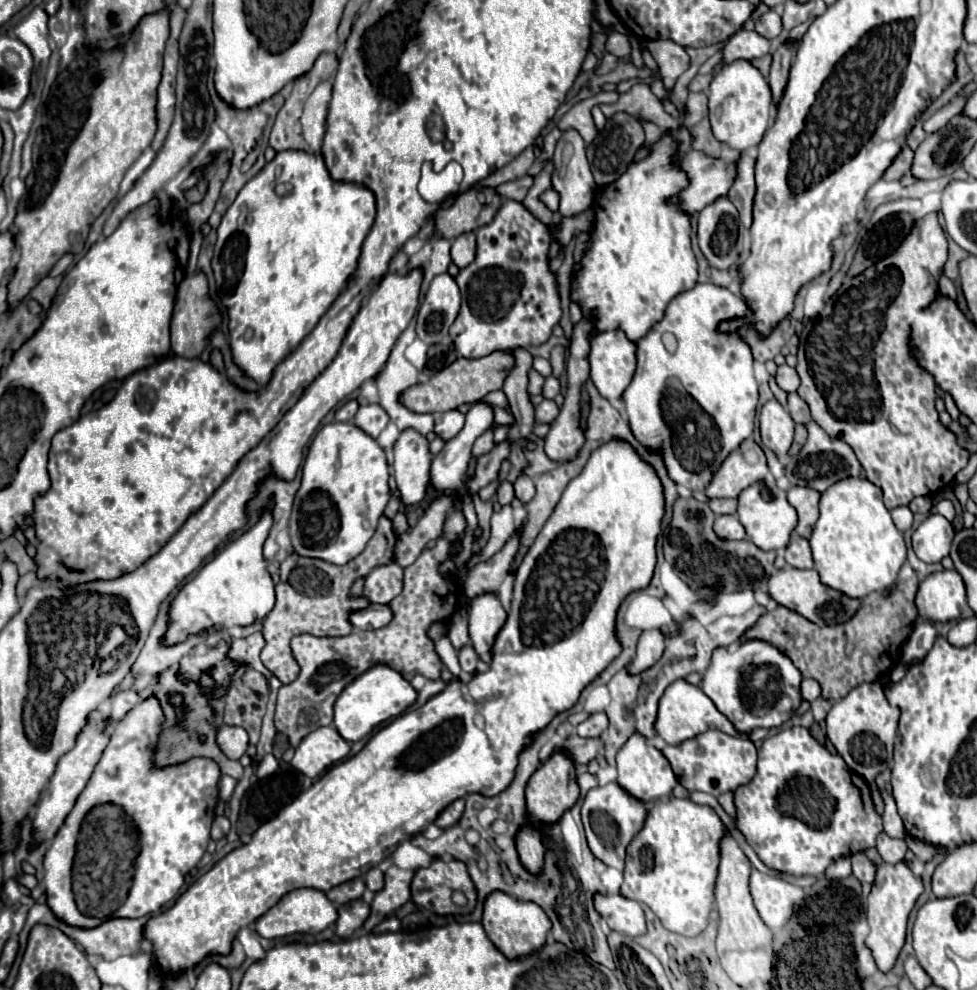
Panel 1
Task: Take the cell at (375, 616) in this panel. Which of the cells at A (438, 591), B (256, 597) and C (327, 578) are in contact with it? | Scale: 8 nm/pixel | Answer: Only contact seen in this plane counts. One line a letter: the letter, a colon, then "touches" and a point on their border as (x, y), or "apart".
A: touches (379, 627)
B: apart
C: touches (355, 611)

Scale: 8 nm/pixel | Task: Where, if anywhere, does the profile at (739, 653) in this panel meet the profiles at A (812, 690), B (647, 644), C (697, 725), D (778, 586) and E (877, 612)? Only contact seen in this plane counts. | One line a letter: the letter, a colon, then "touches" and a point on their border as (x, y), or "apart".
A: touches (799, 689)
B: apart
C: touches (723, 713)
D: apart
E: touches (781, 650)

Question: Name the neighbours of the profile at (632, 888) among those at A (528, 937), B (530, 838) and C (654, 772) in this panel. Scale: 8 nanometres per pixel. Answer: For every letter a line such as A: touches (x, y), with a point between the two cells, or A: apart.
A: apart
B: apart
C: touches (660, 799)

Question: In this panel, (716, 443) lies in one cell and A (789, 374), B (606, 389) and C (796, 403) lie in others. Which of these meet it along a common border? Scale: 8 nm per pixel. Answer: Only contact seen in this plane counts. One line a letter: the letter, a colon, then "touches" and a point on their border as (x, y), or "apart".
A: apart
B: touches (635, 368)
C: apart

